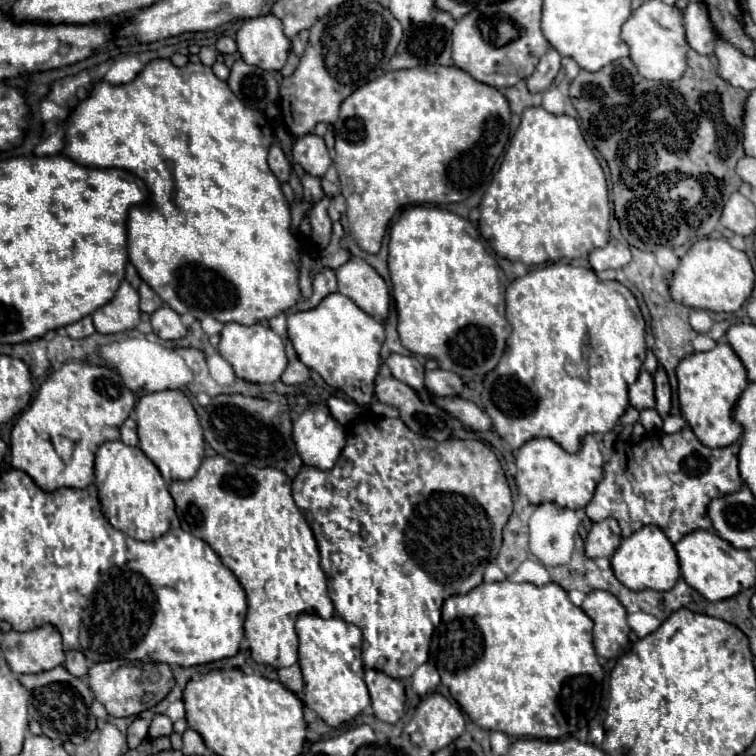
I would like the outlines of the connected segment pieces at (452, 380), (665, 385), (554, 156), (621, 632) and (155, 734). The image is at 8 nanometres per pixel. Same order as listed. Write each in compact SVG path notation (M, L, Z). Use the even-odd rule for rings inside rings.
M438 368L438 370L426 372L426 388L434 396L450 398L450 396L462 396L464 382L456 372L448 372L448 370Z
M662 366L654 374L654 382L656 382L656 410L660 416L668 416L672 408L672 388Z
M526 108L522 122L502 158L500 170L494 174L490 186L482 196L480 210L480 234L490 248L510 260L524 262L528 266L558 262L560 258L586 258L594 248L608 242L608 188L598 158L588 148L578 122L572 116L554 116L544 108Z
M594 590L586 594L582 610L592 618L592 642L598 656L610 660L628 650L630 626L626 624L626 610L616 596L604 590Z
M156 714L150 724L150 738L160 738L160 736L170 736L172 734L172 720L164 714Z

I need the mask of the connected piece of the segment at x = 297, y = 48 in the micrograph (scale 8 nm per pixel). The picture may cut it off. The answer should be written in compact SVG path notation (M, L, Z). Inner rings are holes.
M304 30L304 32L300 32L296 38L292 38L292 52L300 58L300 56L304 54L306 44L308 44L308 30Z

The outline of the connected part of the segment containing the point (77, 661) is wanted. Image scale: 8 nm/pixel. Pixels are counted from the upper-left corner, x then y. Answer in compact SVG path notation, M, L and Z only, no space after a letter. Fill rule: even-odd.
M72 650L72 652L66 652L66 662L64 662L64 668L76 676L76 678L82 678L88 668L90 668L90 662L84 658L84 654L80 650Z

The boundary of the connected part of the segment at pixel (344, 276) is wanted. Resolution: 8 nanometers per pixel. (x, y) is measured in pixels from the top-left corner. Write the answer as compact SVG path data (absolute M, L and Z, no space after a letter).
M354 256L352 260L348 260L344 266L340 266L336 270L336 278L338 278L338 292L340 294L354 300L366 314L380 316L382 320L388 318L388 314L390 314L390 292L388 292L384 278L370 264L366 264L362 258Z

